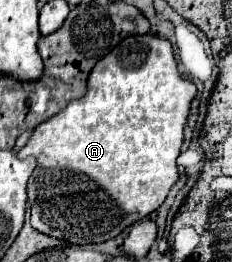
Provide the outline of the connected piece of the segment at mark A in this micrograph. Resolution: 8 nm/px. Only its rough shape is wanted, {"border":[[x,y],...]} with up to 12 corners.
{"border":[[122,39],[16,153],[32,227],[104,243],[156,211],[196,85]]}

